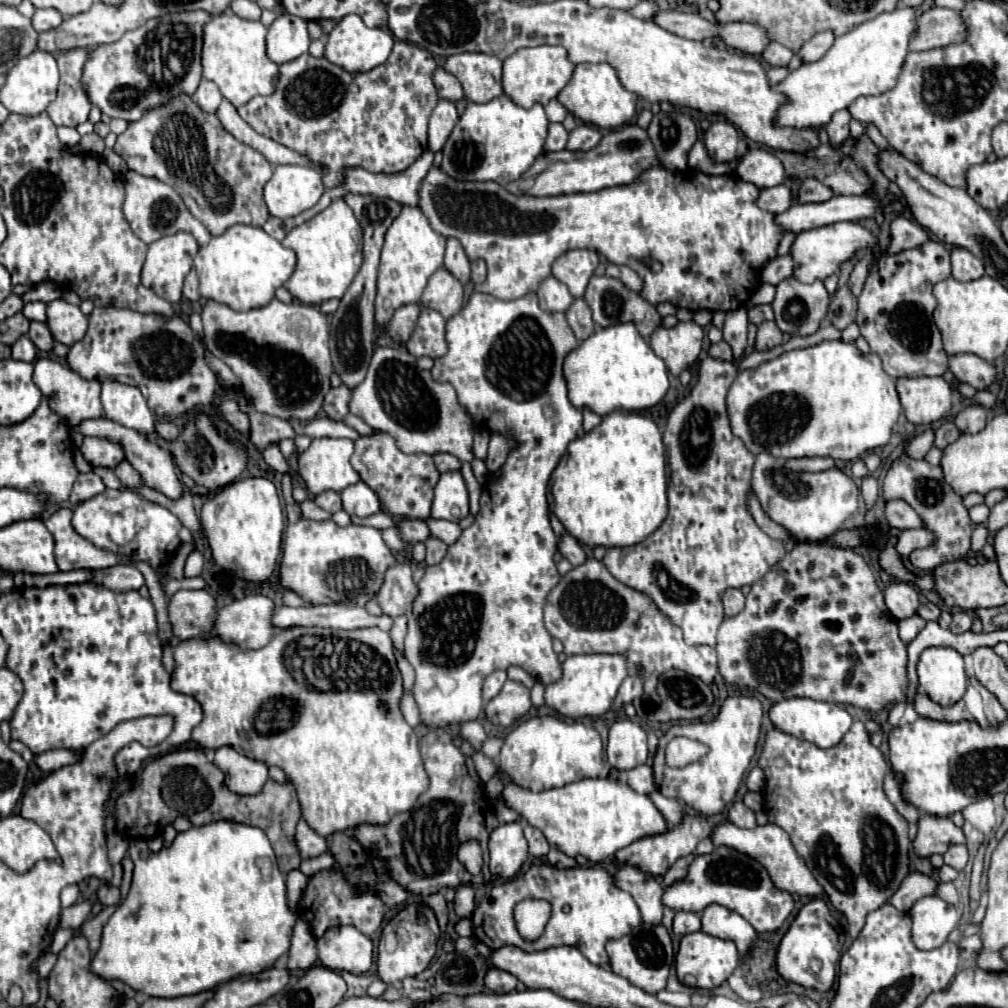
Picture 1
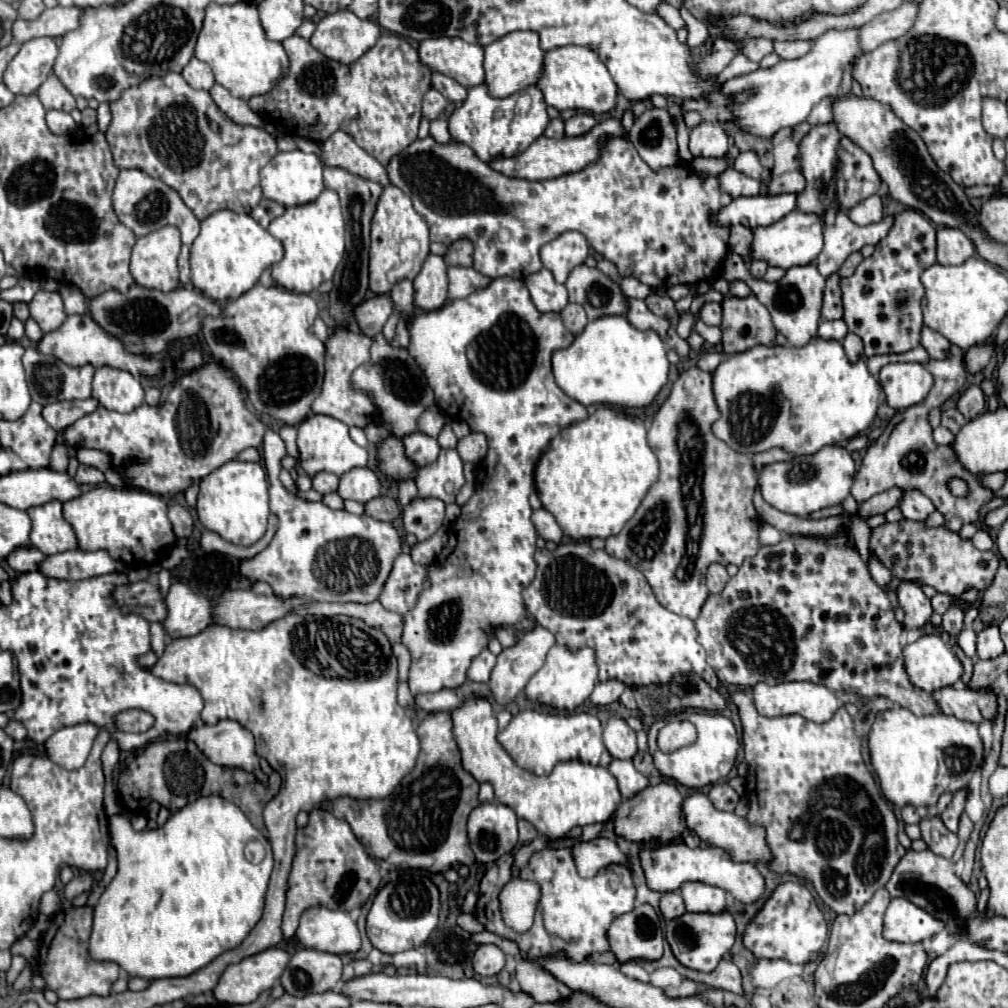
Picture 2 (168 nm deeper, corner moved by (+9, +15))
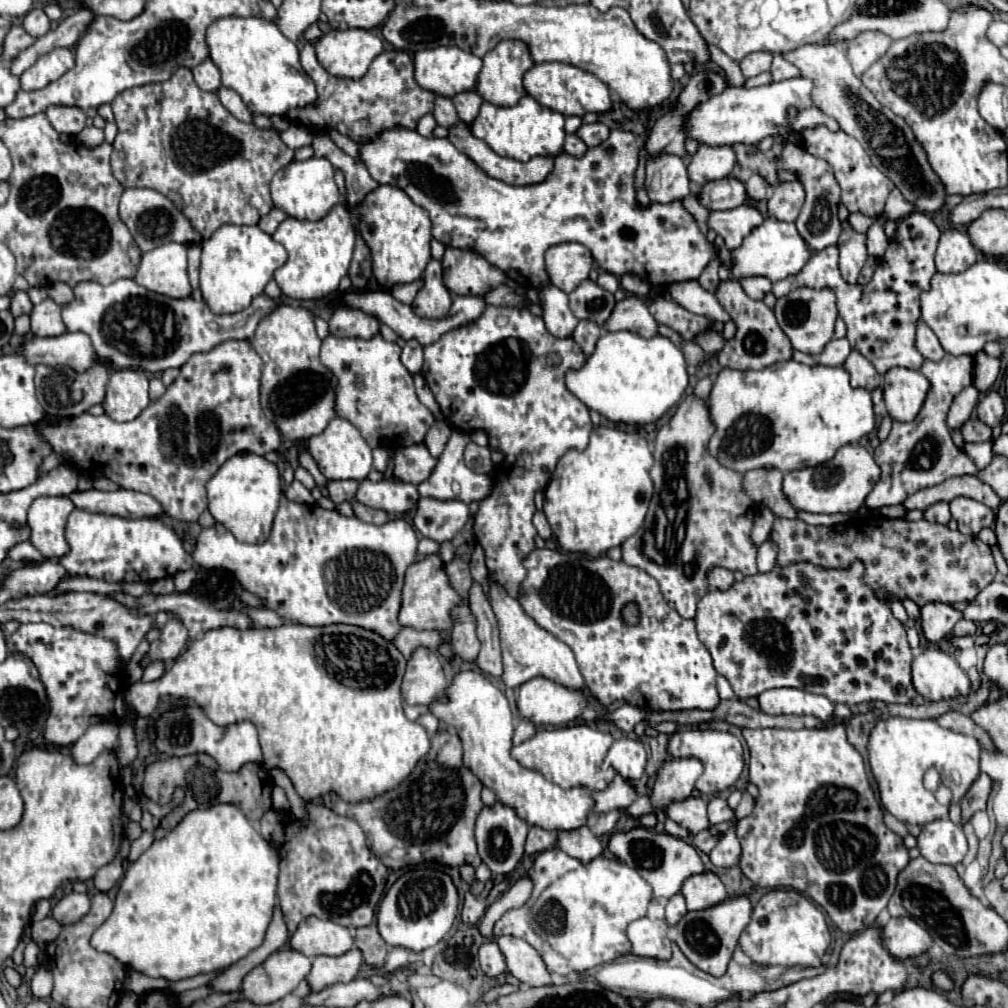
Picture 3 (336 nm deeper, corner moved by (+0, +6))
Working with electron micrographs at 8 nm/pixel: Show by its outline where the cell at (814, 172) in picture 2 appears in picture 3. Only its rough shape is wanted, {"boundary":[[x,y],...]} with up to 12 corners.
{"boundary":[[796,144],[780,162],[806,202],[796,228],[812,250],[836,244],[840,186],[832,166]]}

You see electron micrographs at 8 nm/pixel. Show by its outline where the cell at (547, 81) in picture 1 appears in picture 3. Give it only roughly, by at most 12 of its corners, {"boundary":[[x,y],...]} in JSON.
{"boundary":[[504,40],[484,56],[476,92],[514,106],[528,92],[530,48]]}

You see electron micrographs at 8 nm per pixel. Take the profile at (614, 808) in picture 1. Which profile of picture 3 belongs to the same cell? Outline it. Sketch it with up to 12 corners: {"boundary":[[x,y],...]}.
{"boundary":[[478,672],[430,710],[456,730],[466,766],[528,826],[572,832],[592,790],[562,790],[510,756],[506,696]]}

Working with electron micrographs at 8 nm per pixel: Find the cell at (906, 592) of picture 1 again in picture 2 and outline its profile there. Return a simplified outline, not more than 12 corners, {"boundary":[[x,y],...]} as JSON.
{"boundary":[[903,581],[897,599],[905,611],[903,625],[921,629],[933,607],[917,583]]}

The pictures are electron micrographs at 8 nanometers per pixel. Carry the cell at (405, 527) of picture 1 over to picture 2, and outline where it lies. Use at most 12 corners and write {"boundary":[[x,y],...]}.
{"boundary":[[391,497],[365,503],[365,515],[379,521],[395,521],[401,509]]}

